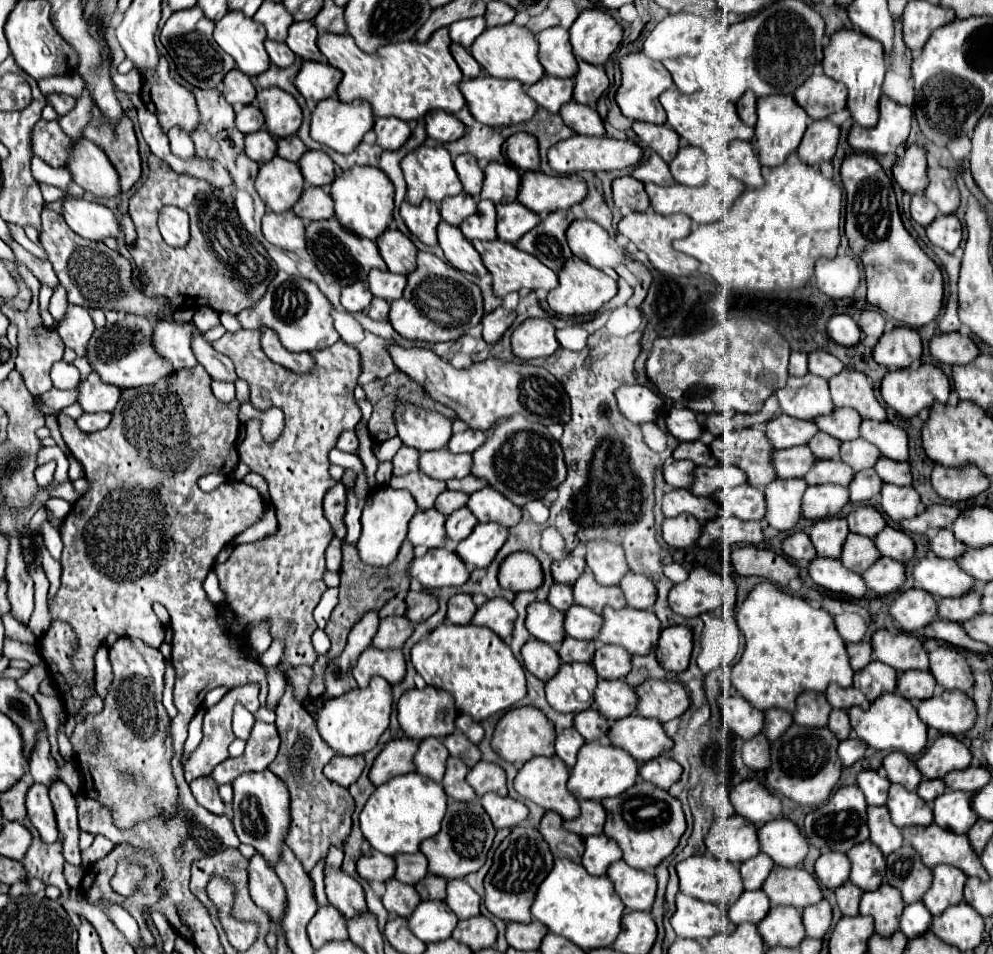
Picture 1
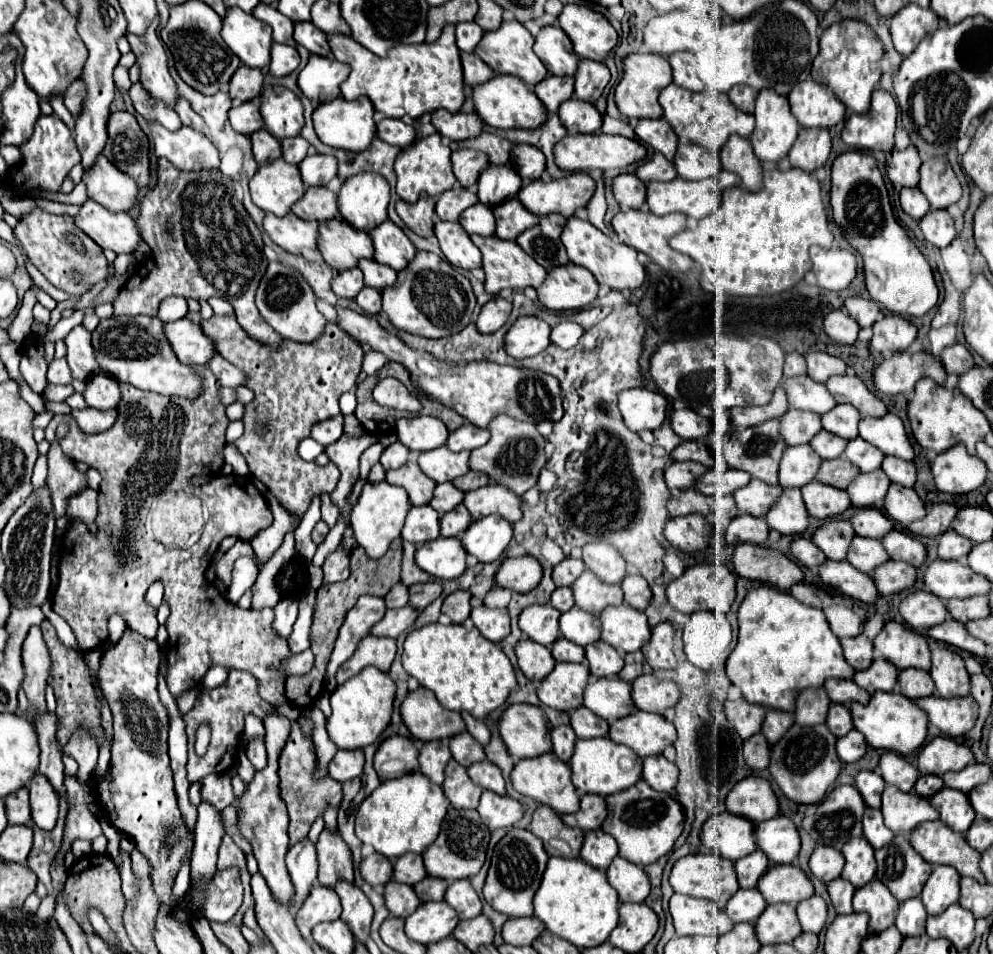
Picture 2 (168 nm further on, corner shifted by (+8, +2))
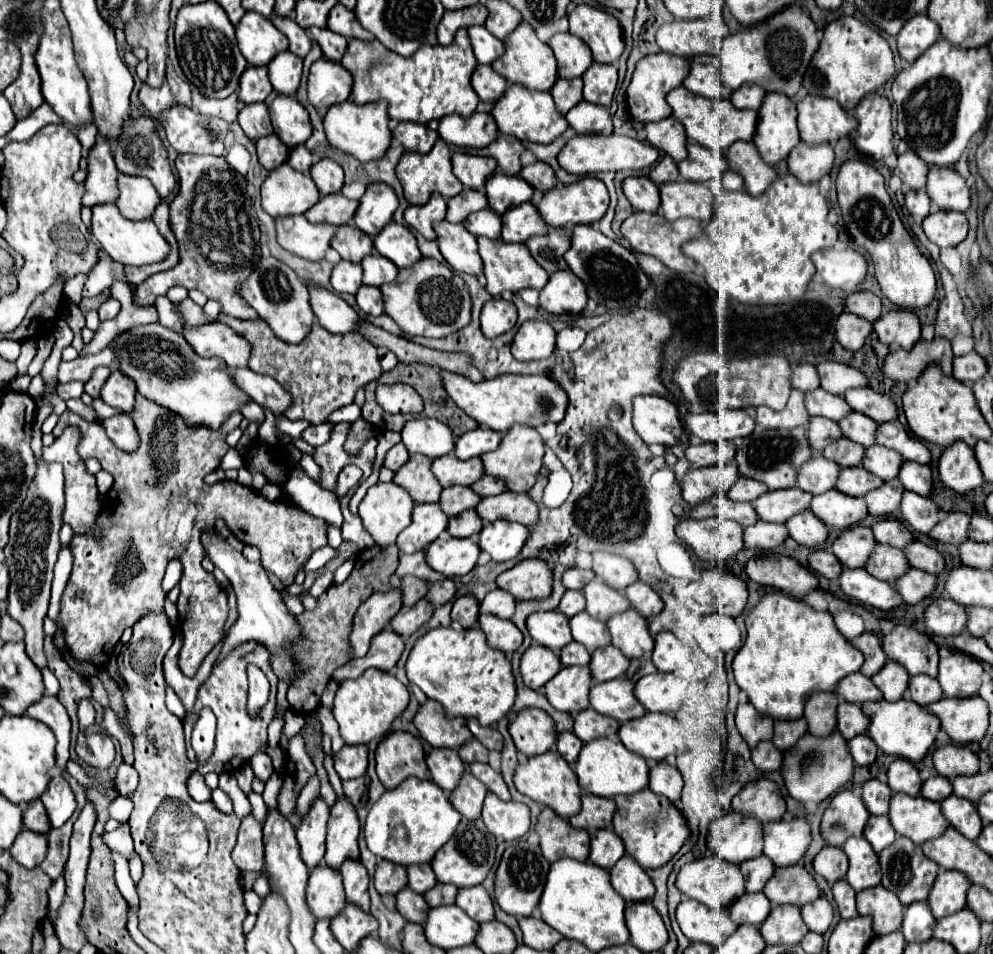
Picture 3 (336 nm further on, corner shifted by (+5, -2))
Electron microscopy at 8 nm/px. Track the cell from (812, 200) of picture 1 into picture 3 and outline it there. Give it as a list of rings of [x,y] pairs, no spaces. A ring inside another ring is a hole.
[[[794,175],[776,179],[760,197],[752,197],[746,191],[722,191],[716,197],[714,217],[704,229],[704,245],[702,237],[692,239],[682,245],[682,251],[698,265],[702,265],[704,257],[706,281],[714,291],[726,291],[736,301],[748,305],[790,303],[804,295],[814,275],[814,263],[810,261],[810,255],[818,249],[834,247],[838,239],[838,231],[826,221],[826,215],[828,205],[826,199],[820,195],[818,185],[804,185]]]

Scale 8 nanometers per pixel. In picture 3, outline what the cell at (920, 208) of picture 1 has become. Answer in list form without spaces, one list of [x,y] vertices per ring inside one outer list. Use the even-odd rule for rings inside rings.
[[[924,189],[920,191],[908,191],[906,193],[906,209],[914,217],[916,223],[922,223],[922,219],[930,213],[930,199]]]

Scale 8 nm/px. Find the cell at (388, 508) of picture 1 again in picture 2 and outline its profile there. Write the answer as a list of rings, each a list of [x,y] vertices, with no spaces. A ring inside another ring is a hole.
[[[367,481],[363,485],[363,491],[351,511],[351,529],[355,533],[357,543],[367,551],[369,557],[379,559],[387,553],[391,541],[401,535],[401,527],[405,523],[405,515],[409,513],[409,509],[411,509],[411,503],[403,487],[389,485],[387,481],[381,481],[381,483]]]

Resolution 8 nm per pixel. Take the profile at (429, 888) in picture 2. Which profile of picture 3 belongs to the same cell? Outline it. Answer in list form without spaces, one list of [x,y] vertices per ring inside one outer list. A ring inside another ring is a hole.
[[[436,883],[430,891],[424,893],[424,899],[430,907],[440,907],[440,905],[452,905],[456,899],[458,887],[446,885],[446,883]]]

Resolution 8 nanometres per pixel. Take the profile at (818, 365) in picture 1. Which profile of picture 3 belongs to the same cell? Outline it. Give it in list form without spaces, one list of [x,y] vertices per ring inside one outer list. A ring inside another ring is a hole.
[[[822,361],[816,365],[816,369],[820,375],[820,387],[832,395],[840,395],[846,389],[868,385],[868,379],[858,369],[844,363]]]

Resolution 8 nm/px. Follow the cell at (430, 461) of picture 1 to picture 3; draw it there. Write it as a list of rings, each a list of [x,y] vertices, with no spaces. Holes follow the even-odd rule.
[[[448,453],[432,461],[432,473],[436,475],[442,487],[452,487],[452,485],[472,485],[482,477],[484,469],[480,457],[462,461],[454,457],[454,453]]]

